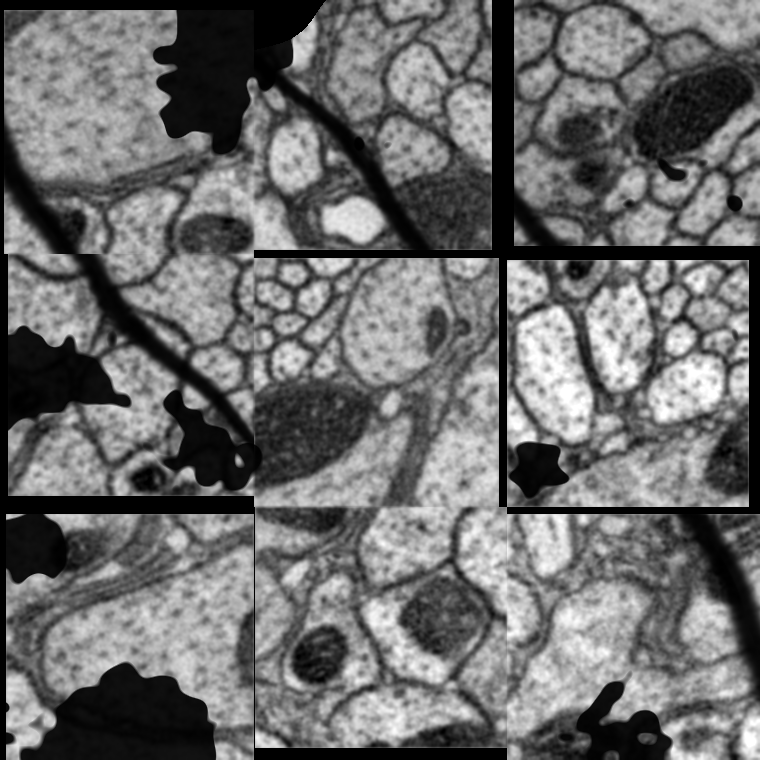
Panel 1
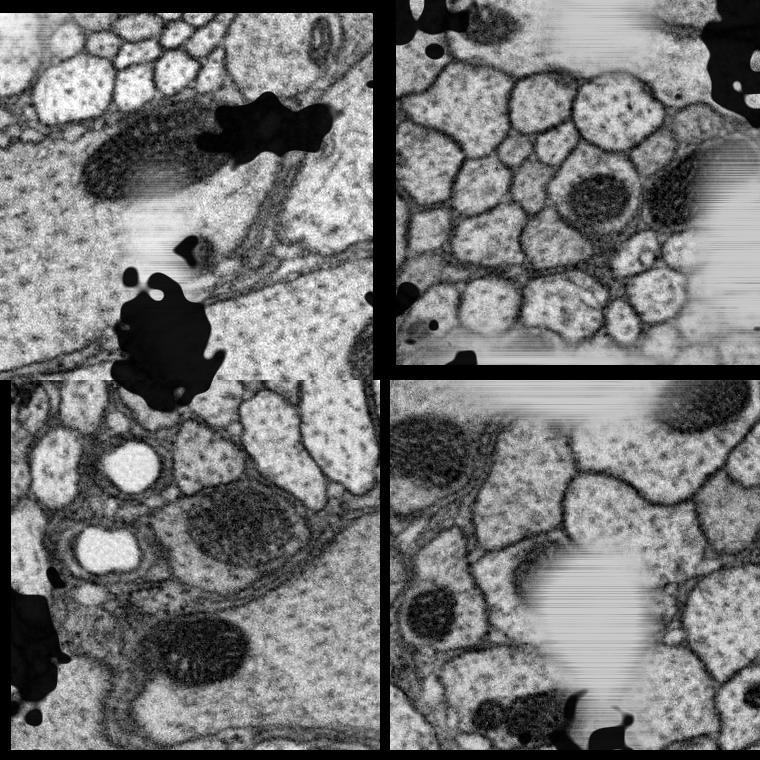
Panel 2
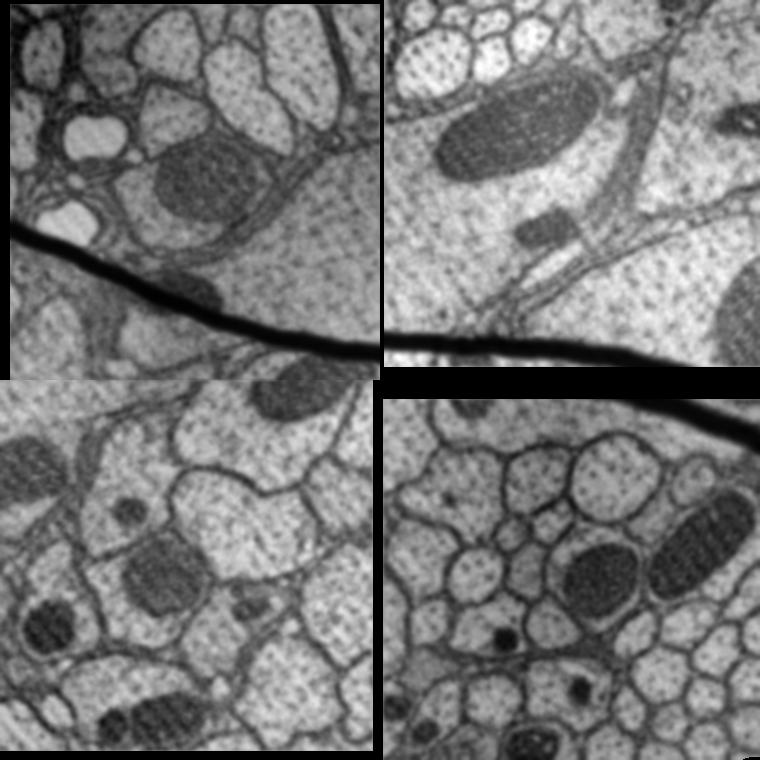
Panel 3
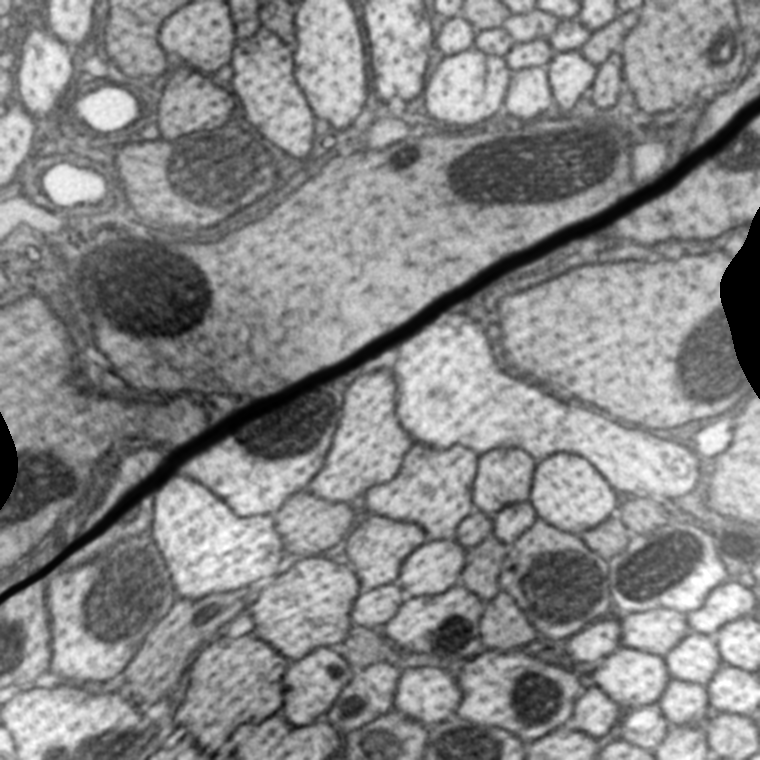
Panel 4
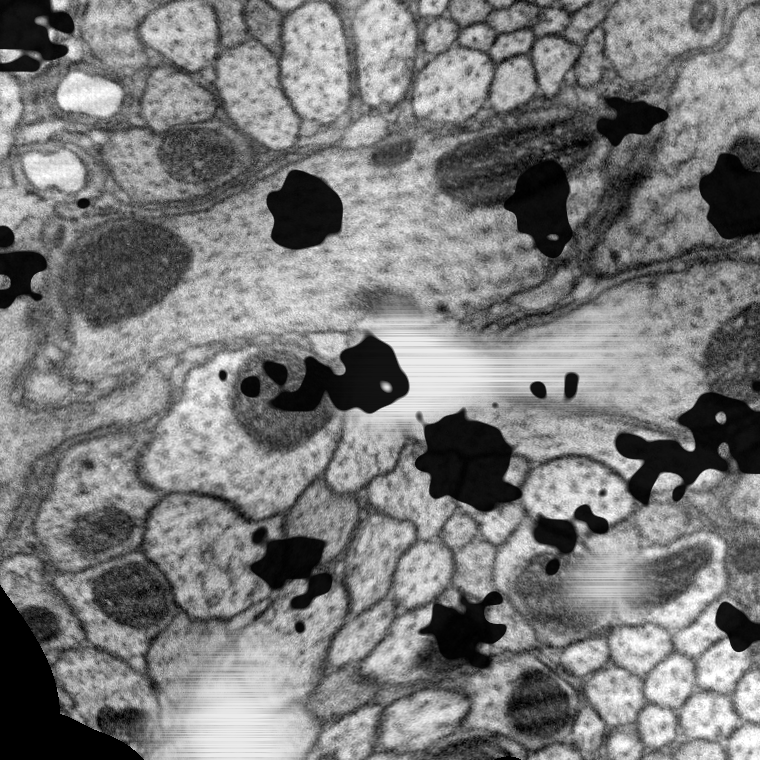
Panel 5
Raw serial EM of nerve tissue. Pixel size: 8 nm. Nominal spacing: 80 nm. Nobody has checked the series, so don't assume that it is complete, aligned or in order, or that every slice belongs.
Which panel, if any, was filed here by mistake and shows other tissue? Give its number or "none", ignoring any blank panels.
none

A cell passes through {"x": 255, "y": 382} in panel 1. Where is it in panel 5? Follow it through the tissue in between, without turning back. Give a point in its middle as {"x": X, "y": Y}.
{"x": 512, "y": 84}

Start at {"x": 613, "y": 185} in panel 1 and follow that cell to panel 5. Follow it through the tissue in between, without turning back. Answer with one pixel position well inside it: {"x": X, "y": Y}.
{"x": 586, "y": 657}

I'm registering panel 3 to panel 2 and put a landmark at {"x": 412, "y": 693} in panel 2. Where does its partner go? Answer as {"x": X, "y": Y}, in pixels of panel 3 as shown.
{"x": 44, "y": 704}

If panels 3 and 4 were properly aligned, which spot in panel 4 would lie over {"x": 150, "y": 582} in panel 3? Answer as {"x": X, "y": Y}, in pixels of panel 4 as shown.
{"x": 125, "y": 593}

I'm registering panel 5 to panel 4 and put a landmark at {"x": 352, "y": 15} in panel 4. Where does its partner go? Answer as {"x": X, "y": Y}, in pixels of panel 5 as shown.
{"x": 345, "y": 23}

